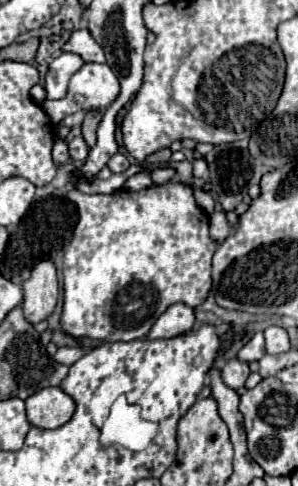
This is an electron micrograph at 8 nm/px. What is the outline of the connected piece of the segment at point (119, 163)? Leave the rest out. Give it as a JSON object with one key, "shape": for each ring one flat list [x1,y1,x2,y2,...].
{"shape":[[117,152,117,154,111,156,111,160,109,160,107,166,111,168,111,172,121,172,121,170,127,170,129,168,129,160,121,152]]}

